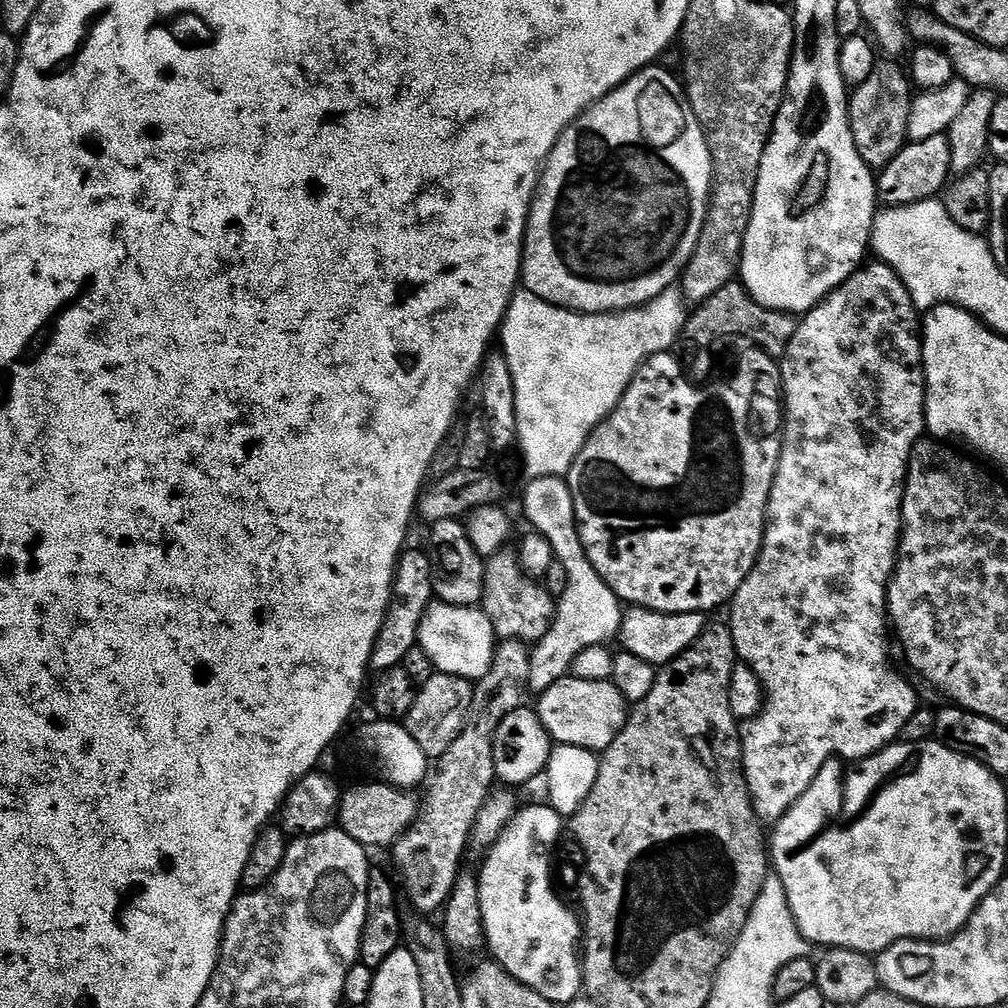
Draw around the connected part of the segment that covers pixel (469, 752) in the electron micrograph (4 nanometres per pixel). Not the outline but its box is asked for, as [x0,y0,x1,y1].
[416,639,530,828]

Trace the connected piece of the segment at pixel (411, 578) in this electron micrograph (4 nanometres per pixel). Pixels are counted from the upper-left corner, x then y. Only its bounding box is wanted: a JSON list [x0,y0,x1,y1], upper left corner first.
[370,547,434,670]

